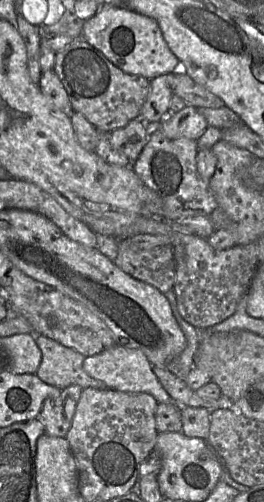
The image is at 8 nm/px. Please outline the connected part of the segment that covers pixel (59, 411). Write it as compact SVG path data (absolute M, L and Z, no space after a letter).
M70 385L61 390L58 397L44 400L37 418L44 425L46 434L66 437L82 390L78 385Z

